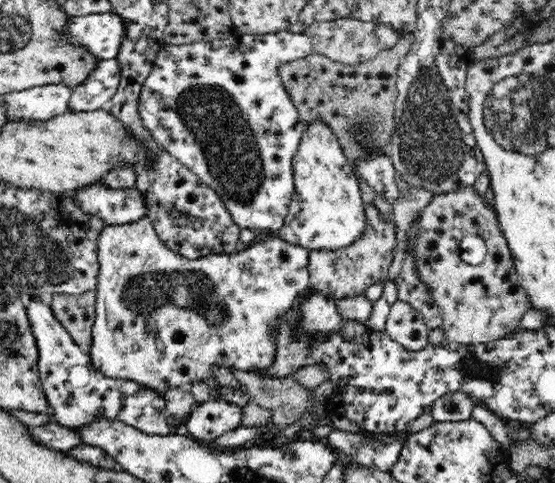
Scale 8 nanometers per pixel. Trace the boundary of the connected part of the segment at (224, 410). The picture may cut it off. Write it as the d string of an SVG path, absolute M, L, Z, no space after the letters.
M210 400L195 407L186 426L193 439L210 443L241 425L241 407L223 400Z

